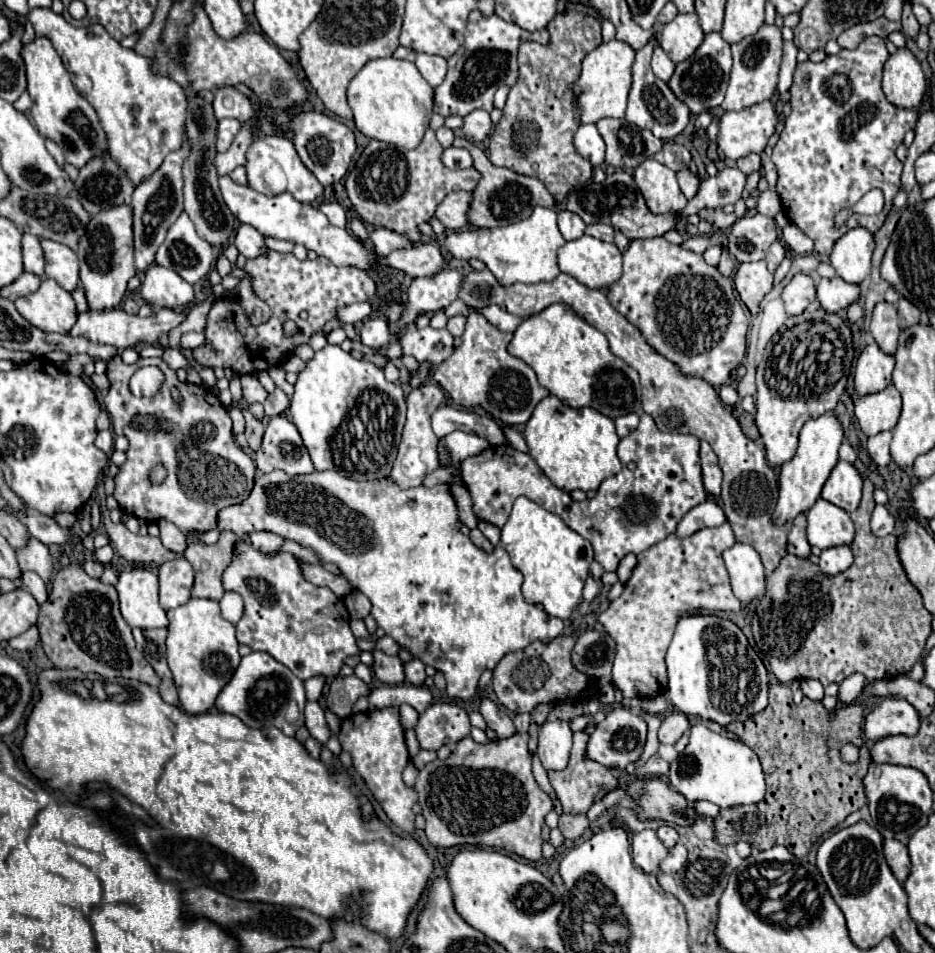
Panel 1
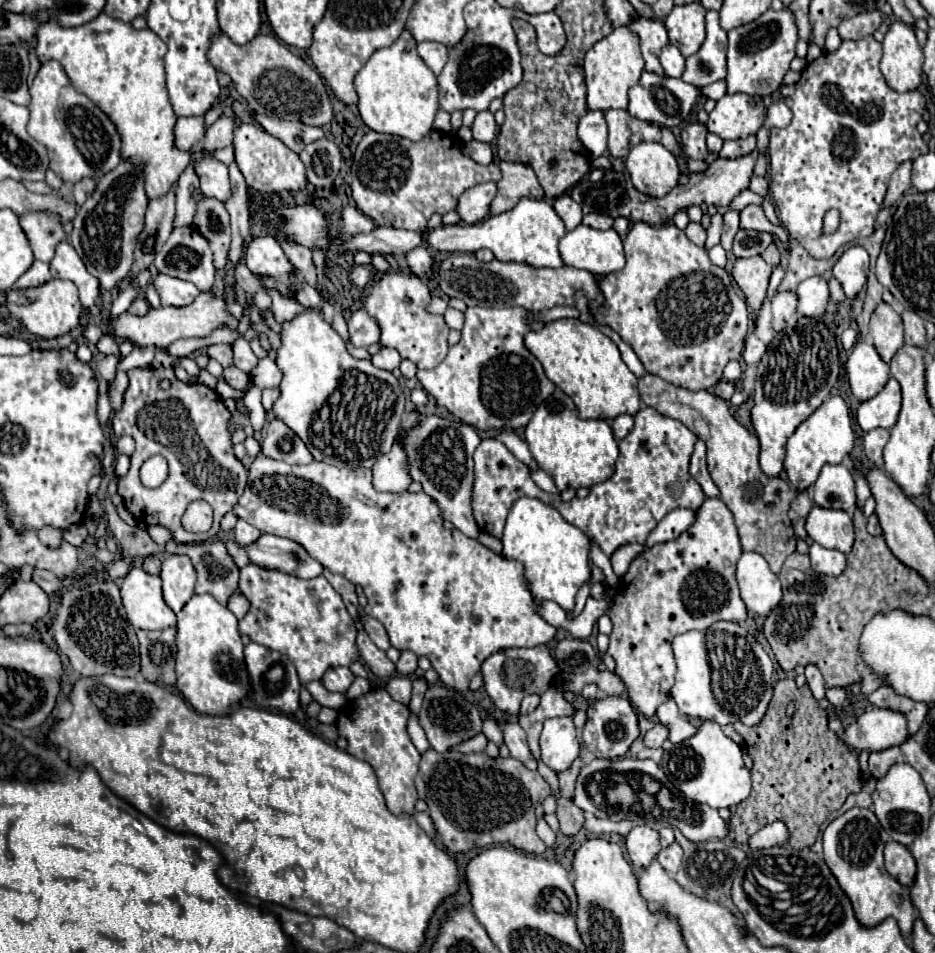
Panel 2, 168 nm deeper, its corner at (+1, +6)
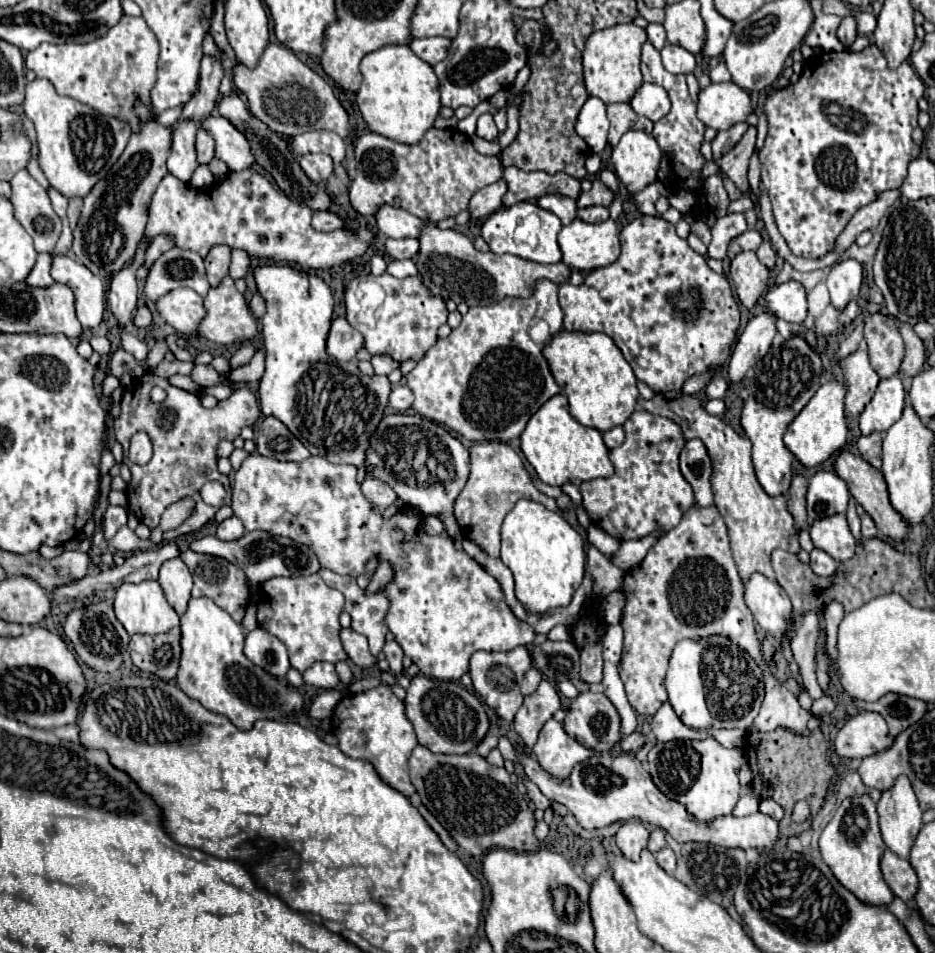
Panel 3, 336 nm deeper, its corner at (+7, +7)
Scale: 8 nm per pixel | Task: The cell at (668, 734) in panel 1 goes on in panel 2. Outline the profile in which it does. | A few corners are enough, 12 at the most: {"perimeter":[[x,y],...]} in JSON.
{"perimeter":[[656,723],[644,737],[646,747],[662,747],[668,727]]}

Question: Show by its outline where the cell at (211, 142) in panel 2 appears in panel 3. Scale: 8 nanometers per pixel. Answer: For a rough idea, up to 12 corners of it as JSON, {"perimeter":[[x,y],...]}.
{"perimeter":[[204,130],[196,134],[196,158],[214,158],[214,140]]}

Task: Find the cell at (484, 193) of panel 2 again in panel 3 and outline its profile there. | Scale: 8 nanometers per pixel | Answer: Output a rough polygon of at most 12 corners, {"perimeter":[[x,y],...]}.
{"perimeter":[[504,178],[478,190],[470,200],[472,218],[488,218],[502,206]]}

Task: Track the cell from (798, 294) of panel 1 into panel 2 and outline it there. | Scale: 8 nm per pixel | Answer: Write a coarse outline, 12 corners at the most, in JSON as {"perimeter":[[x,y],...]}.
{"perimeter":[[780,291],[772,299],[772,325],[786,327],[798,307],[796,291]]}

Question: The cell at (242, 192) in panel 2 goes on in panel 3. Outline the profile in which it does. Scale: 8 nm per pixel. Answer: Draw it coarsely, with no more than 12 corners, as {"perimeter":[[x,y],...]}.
{"perimeter":[[242,250],[232,252],[230,278],[246,278],[250,258]]}

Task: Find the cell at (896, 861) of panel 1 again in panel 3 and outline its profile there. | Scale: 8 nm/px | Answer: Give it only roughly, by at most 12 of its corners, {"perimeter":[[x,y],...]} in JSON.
{"perimeter":[[886,850],[884,880],[904,902],[916,896],[918,876],[908,860]]}

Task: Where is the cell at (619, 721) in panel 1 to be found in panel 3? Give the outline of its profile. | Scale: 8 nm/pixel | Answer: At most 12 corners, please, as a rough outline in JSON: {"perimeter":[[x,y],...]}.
{"perimeter":[[580,692],[564,730],[582,746],[610,750],[620,716],[602,692]]}

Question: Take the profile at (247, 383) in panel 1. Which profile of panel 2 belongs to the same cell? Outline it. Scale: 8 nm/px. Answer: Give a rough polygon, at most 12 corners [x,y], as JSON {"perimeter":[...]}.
{"perimeter":[[238,367],[224,369],[230,387],[246,391],[250,377]]}

